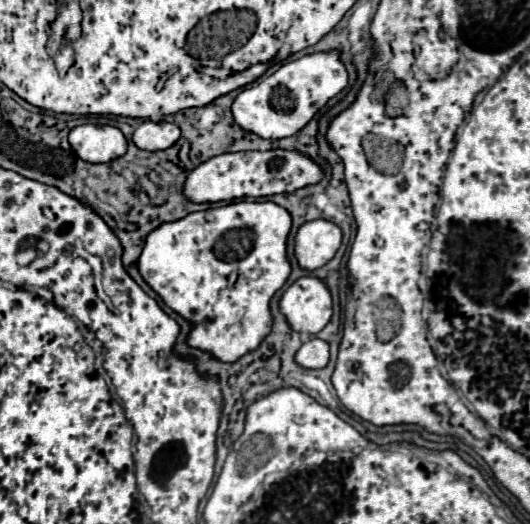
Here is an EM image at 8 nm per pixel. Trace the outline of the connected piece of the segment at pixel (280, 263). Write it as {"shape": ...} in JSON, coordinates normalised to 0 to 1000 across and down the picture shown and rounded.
{"shape":[[[453,382],[362,405],[336,424],[309,424],[279,447],[260,515],[291,557],[302,550],[298,557],[313,561],[306,573],[317,588],[366,618],[358,660],[392,672],[415,691],[445,691],[483,668],[513,630],[509,573],[551,519],[540,492],[547,431],[547,405],[517,385]]]}

